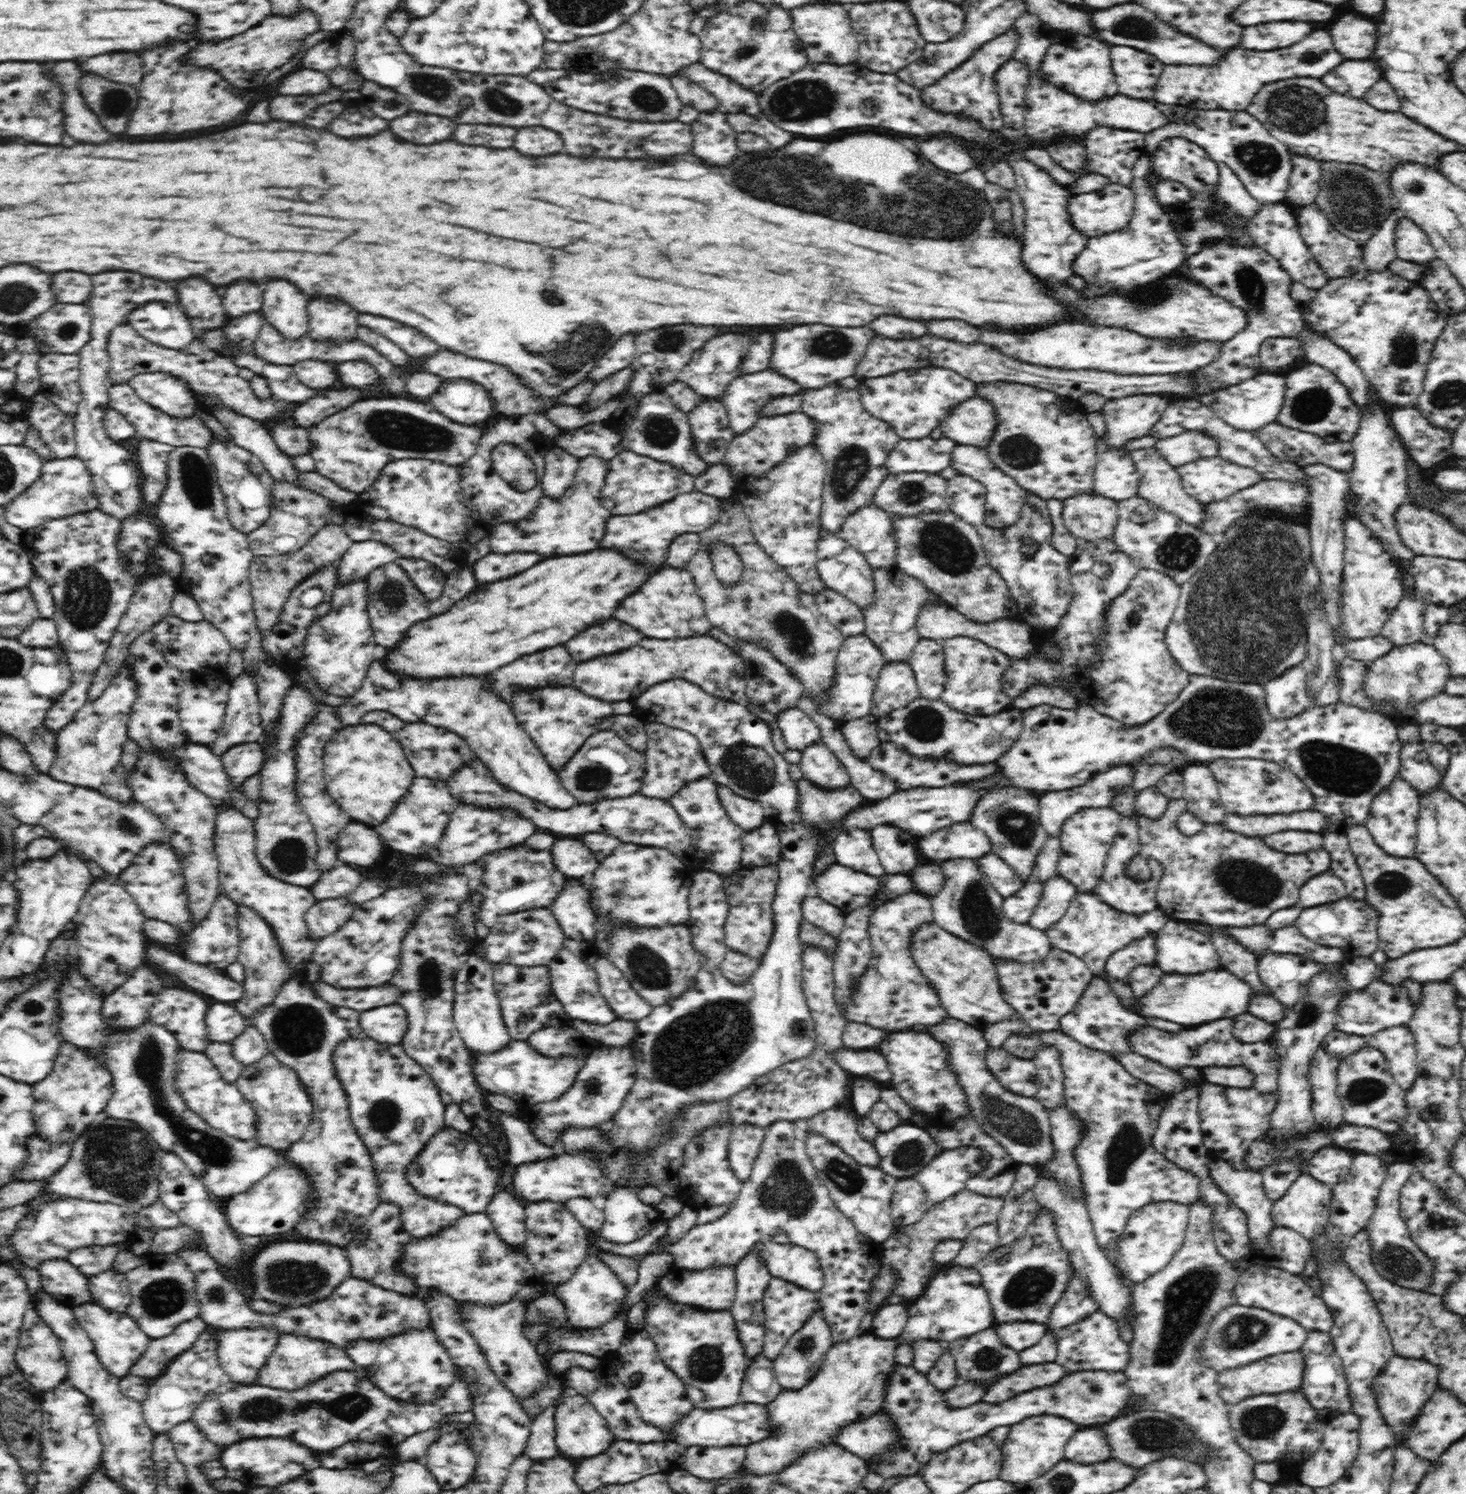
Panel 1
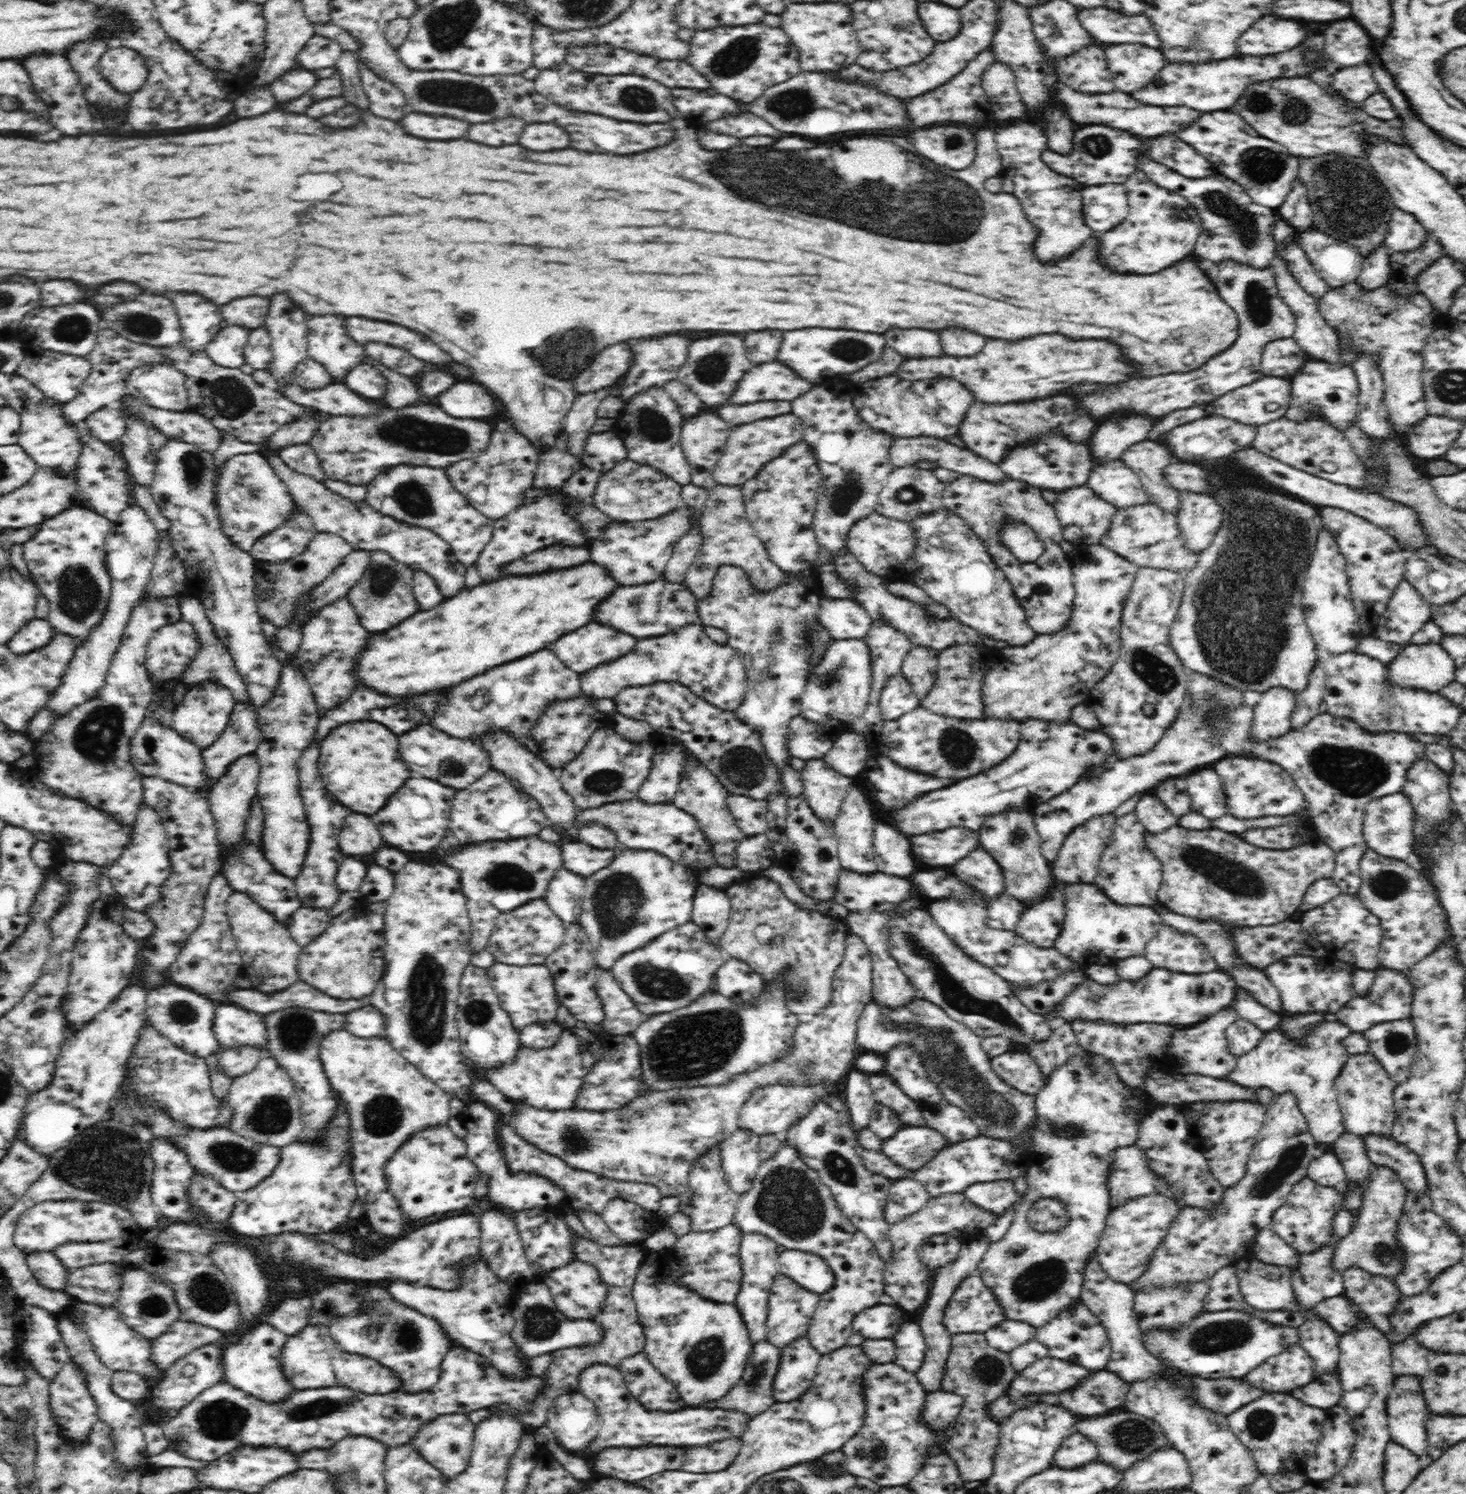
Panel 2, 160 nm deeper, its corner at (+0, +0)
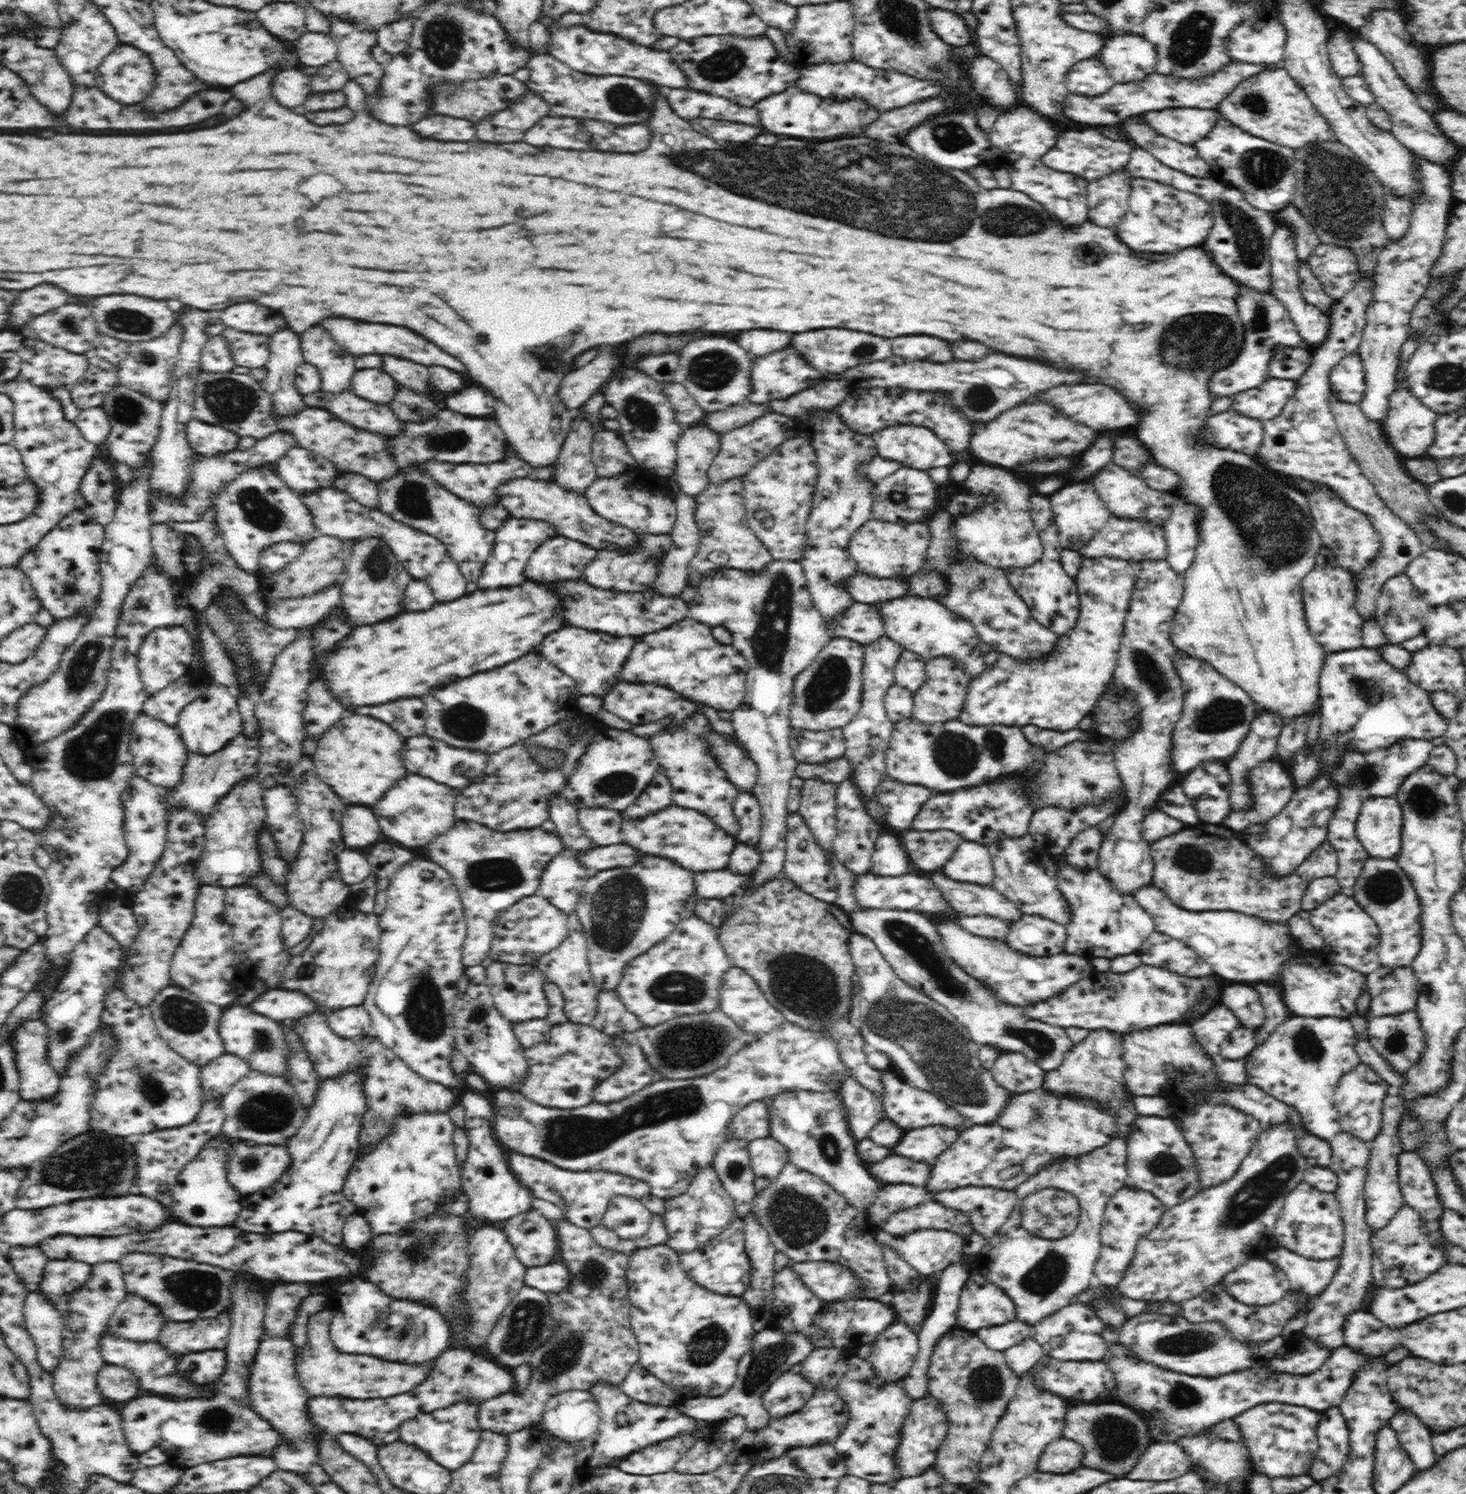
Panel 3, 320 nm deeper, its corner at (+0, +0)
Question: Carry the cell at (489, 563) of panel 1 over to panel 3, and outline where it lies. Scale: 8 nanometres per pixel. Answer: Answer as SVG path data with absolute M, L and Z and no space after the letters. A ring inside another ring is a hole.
M556 536L540 544L526 566L526 576L542 582L576 580L582 576L590 560L596 558L596 550L580 542Z

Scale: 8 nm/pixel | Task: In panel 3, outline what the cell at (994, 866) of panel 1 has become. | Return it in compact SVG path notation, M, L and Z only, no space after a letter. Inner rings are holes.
M962 842L942 872L958 882L991 885L993 864L987 845Z

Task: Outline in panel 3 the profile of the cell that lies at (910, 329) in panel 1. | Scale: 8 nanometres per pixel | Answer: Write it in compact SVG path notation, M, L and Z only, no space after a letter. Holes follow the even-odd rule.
M902 336L902 338L892 338L892 344L894 344L894 352L904 358L928 360L928 362L940 362L940 364L954 360L950 344L940 338Z

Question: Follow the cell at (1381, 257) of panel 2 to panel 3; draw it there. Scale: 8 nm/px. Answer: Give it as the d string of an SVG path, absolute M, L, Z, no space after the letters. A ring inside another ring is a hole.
M1375 276L1360 278L1346 296L1338 300L1329 312L1331 327L1328 339L1312 356L1308 370L1297 380L1296 392L1286 406L1274 418L1263 421L1264 440L1256 452L1256 460L1272 468L1274 472L1304 476L1306 481L1320 483L1339 494L1350 507L1364 513L1380 537L1380 550L1357 576L1356 610L1365 620L1372 620L1376 611L1376 600L1384 582L1400 575L1414 558L1420 556L1425 547L1416 531L1390 510L1376 493L1375 487L1362 472L1359 463L1346 448L1329 407L1331 392L1330 370L1345 356L1358 350L1363 338L1365 312L1372 300Z

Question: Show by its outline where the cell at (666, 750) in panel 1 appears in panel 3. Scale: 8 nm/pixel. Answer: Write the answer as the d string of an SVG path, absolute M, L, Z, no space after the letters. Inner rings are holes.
M659 767L654 780L644 788L632 806L628 806L626 810L622 811L622 814L632 820L642 820L642 818L672 805L672 795L672 787L665 770Z

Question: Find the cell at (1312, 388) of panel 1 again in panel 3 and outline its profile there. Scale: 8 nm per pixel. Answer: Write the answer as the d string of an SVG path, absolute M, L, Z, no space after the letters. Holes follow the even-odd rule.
M1356 350L1345 356L1330 370L1330 376L1328 376L1331 388L1329 395L1334 395L1344 403L1359 404L1366 390L1364 367L1358 354Z

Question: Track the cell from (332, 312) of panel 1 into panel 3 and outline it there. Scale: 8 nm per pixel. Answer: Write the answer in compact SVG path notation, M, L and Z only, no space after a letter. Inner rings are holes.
M314 326L302 334L302 354L305 362L316 366L321 374L321 390L338 394L350 388L354 376L356 356L346 356L340 346L326 334L326 330Z

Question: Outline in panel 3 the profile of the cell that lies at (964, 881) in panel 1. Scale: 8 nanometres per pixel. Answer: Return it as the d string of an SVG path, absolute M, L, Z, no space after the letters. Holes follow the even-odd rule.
M956 918L938 920L936 920L937 929L941 934L944 948L949 952L949 957L956 961L958 967L964 969L966 974L987 986L993 992L995 999L1000 1002L1025 1007L1054 997L1079 980L1093 977L1093 967L1088 964L1089 959L1084 957L1066 952L1052 956L1030 956L1012 950L1011 945L1003 939L982 938L966 932L957 924Z

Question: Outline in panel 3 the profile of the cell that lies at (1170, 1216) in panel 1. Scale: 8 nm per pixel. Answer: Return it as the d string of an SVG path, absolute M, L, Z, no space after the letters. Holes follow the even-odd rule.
M1130 1188L1117 1190L1104 1210L1100 1234L1102 1244L1099 1259L1095 1264L1094 1274L1098 1276L1098 1280L1103 1285L1116 1288L1122 1280L1127 1266L1134 1258L1135 1248L1138 1246L1140 1238L1144 1238L1150 1230L1156 1228L1162 1213L1166 1210L1168 1208L1146 1190Z

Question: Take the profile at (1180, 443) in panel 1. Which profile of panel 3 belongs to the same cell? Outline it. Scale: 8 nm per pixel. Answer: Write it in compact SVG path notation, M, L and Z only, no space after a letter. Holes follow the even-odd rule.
M1229 408L1228 412L1208 418L1202 436L1208 444L1255 456L1264 440L1263 421Z

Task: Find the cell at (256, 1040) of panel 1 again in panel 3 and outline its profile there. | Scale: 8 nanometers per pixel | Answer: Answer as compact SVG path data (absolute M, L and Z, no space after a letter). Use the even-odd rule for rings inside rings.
M224 1053L200 1069L200 1092L205 1100L221 1098L226 1091L244 1078L251 1068L235 1054Z

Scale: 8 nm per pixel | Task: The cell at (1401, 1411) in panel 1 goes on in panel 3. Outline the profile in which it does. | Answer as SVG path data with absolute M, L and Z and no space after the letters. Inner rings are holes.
M1398 1408L1396 1414L1389 1420L1389 1425L1396 1431L1396 1436L1414 1466L1418 1470L1426 1470L1436 1464L1438 1456L1432 1450L1432 1432L1418 1420L1418 1417L1403 1408Z

